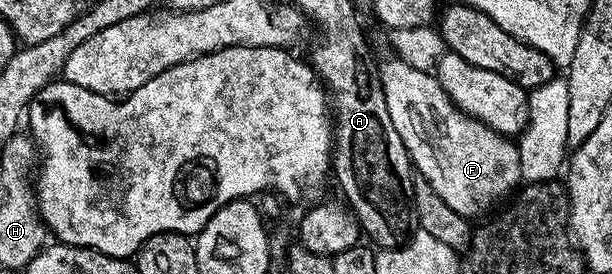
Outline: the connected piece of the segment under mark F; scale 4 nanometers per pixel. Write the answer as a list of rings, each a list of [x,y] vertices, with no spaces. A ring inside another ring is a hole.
[[[396,56],[389,58],[379,66],[382,89],[385,90],[385,104],[388,107],[389,118],[392,119],[397,134],[405,143],[406,152],[410,154],[416,173],[429,182],[433,190],[436,190],[437,194],[448,203],[449,208],[456,210],[457,214],[473,220],[476,219],[475,216],[487,211],[490,213],[493,210],[491,208],[505,196],[510,197],[522,181],[518,145],[512,139],[498,134],[481,121],[458,109],[443,90],[436,75],[417,70],[416,67],[401,62]]]

